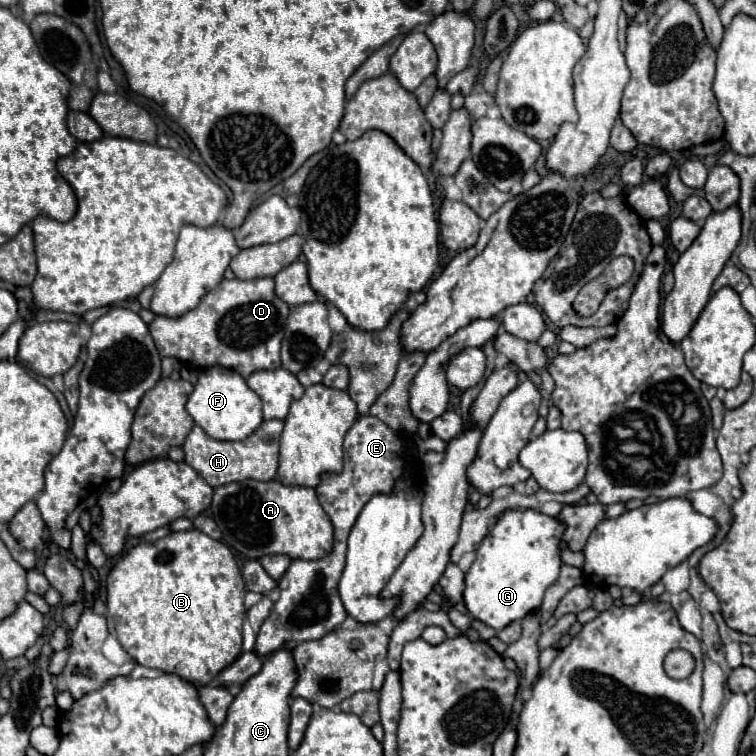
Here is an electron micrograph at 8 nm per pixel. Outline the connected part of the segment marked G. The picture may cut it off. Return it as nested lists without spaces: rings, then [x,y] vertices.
[[[505,511],[481,541],[477,559],[465,573],[463,601],[467,611],[497,631],[537,611],[545,589],[559,577],[561,533],[563,525],[539,511]]]

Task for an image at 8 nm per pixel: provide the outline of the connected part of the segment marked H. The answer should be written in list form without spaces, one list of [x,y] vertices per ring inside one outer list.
[[[271,419],[271,421],[263,421],[261,427],[243,441],[217,441],[217,439],[211,439],[201,427],[195,425],[183,445],[185,463],[191,465],[211,487],[219,487],[219,485],[225,485],[231,481],[243,481],[243,479],[269,481],[277,477],[281,431],[283,431],[283,421]]]

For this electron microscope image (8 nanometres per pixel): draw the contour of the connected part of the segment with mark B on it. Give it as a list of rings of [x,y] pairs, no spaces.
[[[191,529],[169,533],[153,543],[129,549],[107,577],[107,625],[123,649],[139,665],[179,675],[189,683],[209,685],[217,673],[241,655],[241,627],[245,621],[245,583],[233,553],[221,541]]]

